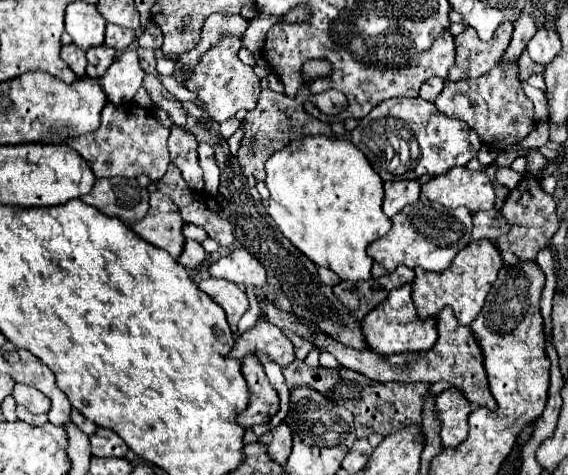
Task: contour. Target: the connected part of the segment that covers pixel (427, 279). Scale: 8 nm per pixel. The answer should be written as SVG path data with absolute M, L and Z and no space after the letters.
M478 239L468 243L452 261L452 265L446 271L440 273L430 273L424 269L414 269L416 271L416 279L412 285L412 299L414 305L418 309L420 317L432 317L438 315L442 311L442 307L452 307L456 319L462 325L470 325L476 315L480 313L484 299L492 287L492 283L496 281L496 275L500 271L500 267L504 265L500 249L496 247L494 241L490 239Z

